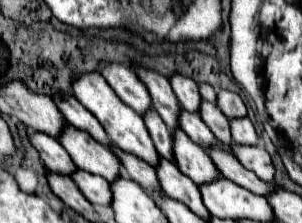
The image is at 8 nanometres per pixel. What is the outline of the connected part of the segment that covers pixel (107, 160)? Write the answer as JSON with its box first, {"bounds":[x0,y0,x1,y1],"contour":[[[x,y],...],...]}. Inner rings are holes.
{"bounds":[57,123,121,183],"contour":[[[65,123],[57,139],[79,169],[101,175],[109,183],[121,175],[121,163],[117,157],[85,131]]]}

